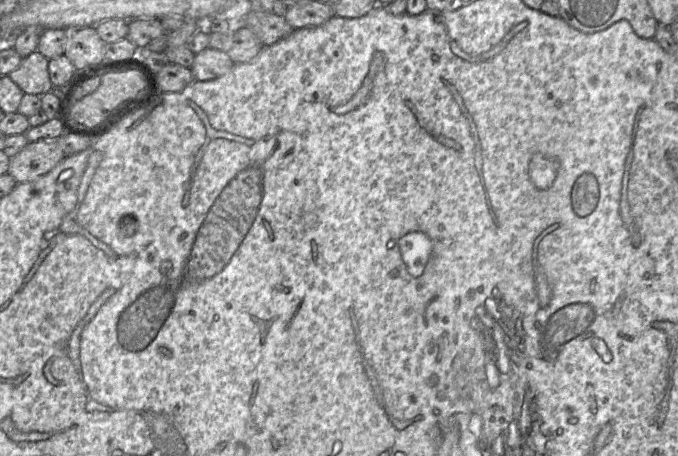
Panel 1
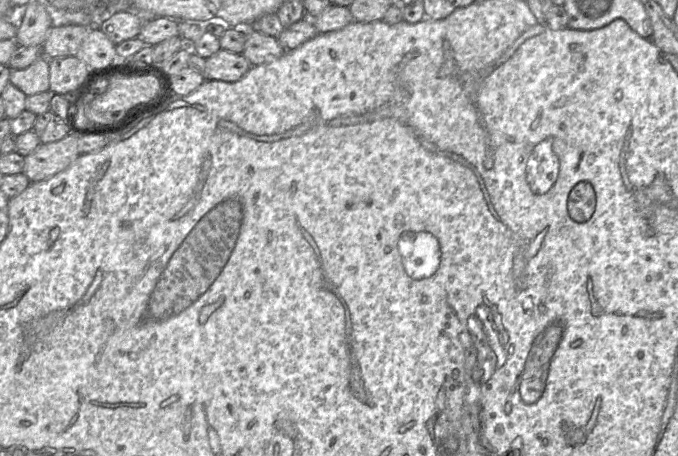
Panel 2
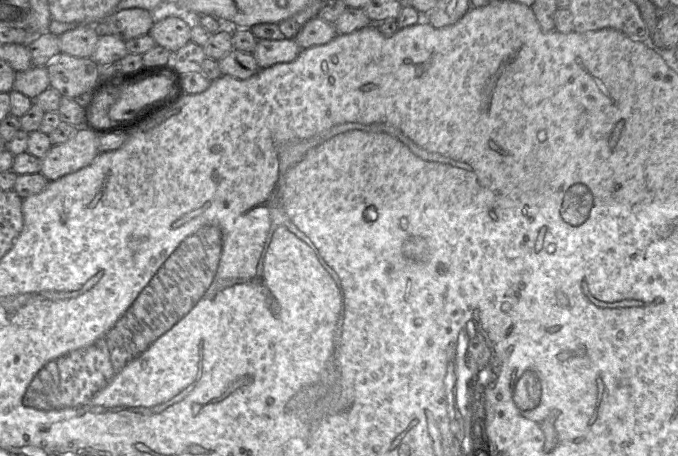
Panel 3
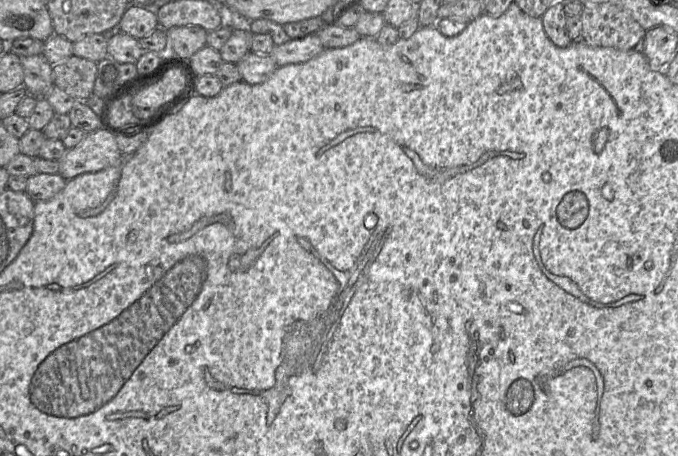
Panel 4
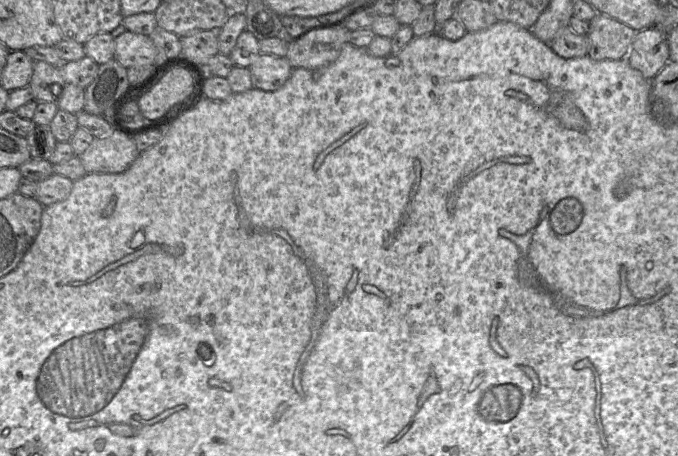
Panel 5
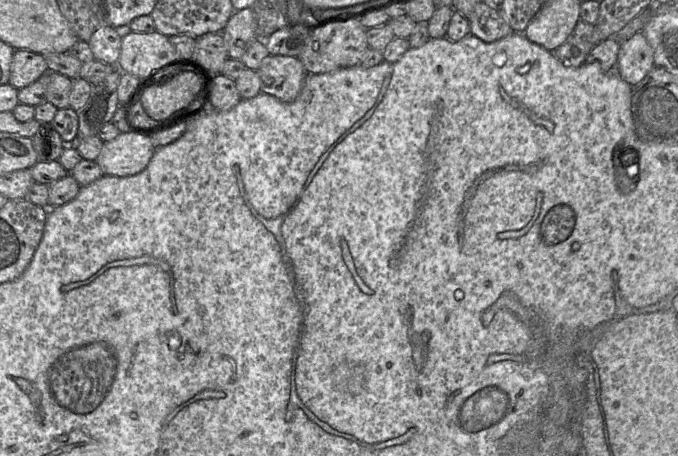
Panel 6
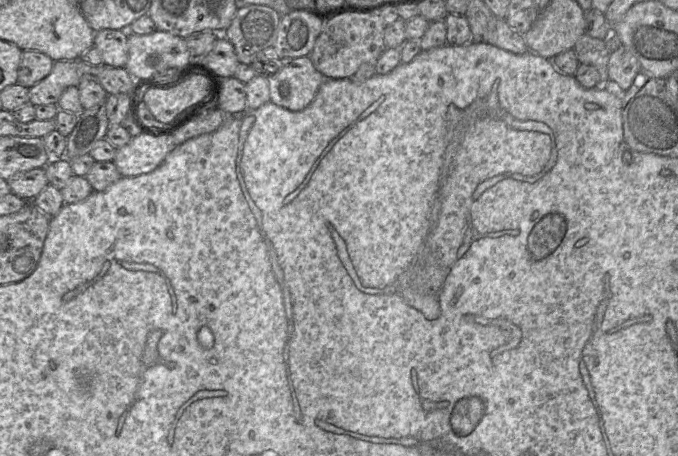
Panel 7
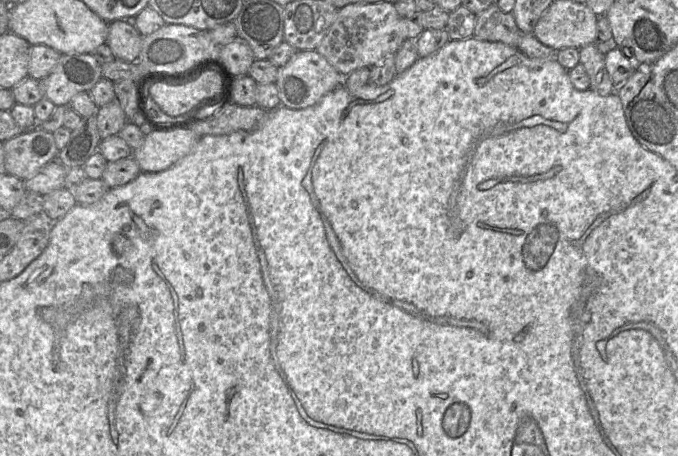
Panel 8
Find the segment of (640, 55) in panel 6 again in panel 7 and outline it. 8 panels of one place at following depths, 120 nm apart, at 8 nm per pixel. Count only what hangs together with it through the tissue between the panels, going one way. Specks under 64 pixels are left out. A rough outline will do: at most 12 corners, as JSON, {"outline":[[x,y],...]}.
{"outline":[[623,45],[610,53],[608,78],[628,90],[641,66]]}

